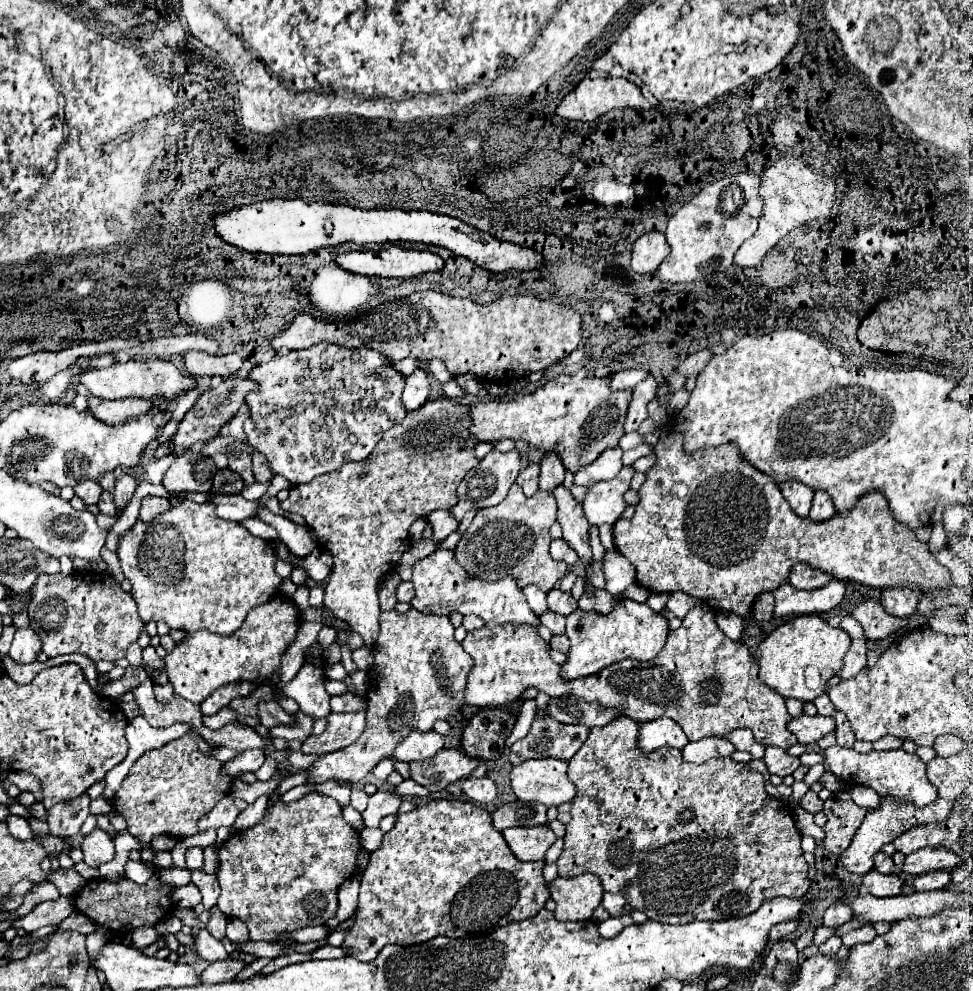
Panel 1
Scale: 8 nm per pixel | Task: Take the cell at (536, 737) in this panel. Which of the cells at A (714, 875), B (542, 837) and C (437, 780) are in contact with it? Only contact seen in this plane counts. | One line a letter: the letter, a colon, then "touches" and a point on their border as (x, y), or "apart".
A: touches (580, 747)
B: apart
C: apart

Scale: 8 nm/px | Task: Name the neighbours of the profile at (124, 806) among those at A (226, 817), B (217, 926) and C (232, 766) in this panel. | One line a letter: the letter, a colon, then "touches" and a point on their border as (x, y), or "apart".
A: touches (209, 811)
B: apart
C: touches (224, 775)

